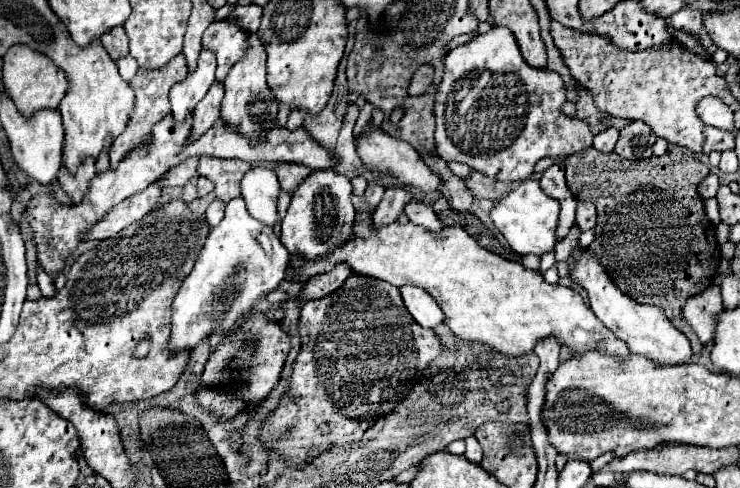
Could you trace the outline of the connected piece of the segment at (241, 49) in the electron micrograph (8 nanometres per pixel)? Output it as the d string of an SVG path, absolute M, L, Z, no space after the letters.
M214 21L206 29L202 37L202 45L216 53L218 69L216 69L216 81L224 81L230 67L240 61L248 49L248 33L242 31L238 25L230 21Z

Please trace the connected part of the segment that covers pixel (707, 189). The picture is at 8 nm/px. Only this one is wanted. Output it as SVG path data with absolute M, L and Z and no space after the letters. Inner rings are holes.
M708 175L700 185L698 185L700 189L700 197L702 199L710 199L710 197L716 197L716 191L718 191L718 187L720 187L720 183L718 183L718 177L716 175Z

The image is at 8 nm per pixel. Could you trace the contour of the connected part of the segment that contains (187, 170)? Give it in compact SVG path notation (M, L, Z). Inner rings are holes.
M188 157L180 165L176 165L172 171L168 171L166 177L162 177L162 187L184 185L186 181L190 181L194 177L196 167L198 167L198 157Z

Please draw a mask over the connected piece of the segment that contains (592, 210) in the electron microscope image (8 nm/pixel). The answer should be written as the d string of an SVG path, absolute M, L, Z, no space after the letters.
M578 203L576 209L576 225L586 231L596 225L596 207L594 203Z

